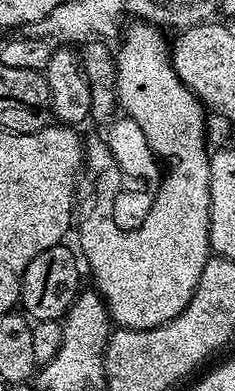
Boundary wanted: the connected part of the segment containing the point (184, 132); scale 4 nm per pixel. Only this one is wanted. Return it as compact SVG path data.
M144 20L137 21L123 31L122 41L119 43L120 51L116 50L114 54L119 109L137 122L157 158L166 163L166 169L153 193L149 215L143 220L141 227L134 231L123 231L115 227L112 207L122 190L122 173L107 141L89 141L84 151L88 183L85 186L83 183L82 193L78 198L78 250L86 266L88 261L88 266L96 277L94 289L107 304L109 319L117 327L126 329L154 329L174 320L190 304L210 255L210 149L204 143L206 107L194 96L194 92L190 92L182 84L182 80L174 72L170 42L169 39L164 39L164 34L165 31L159 26L153 26Z

